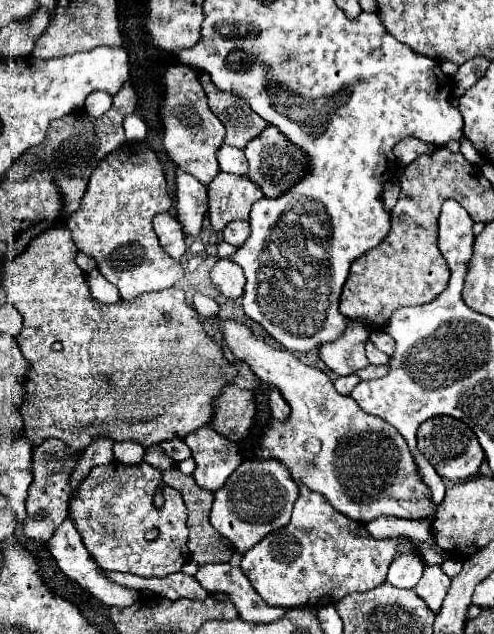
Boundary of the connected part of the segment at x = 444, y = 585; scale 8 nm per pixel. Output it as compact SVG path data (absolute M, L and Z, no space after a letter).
M425 566L423 578L415 586L415 592L437 614L441 610L441 604L449 590L449 584L451 584L451 578L441 570L441 566Z

